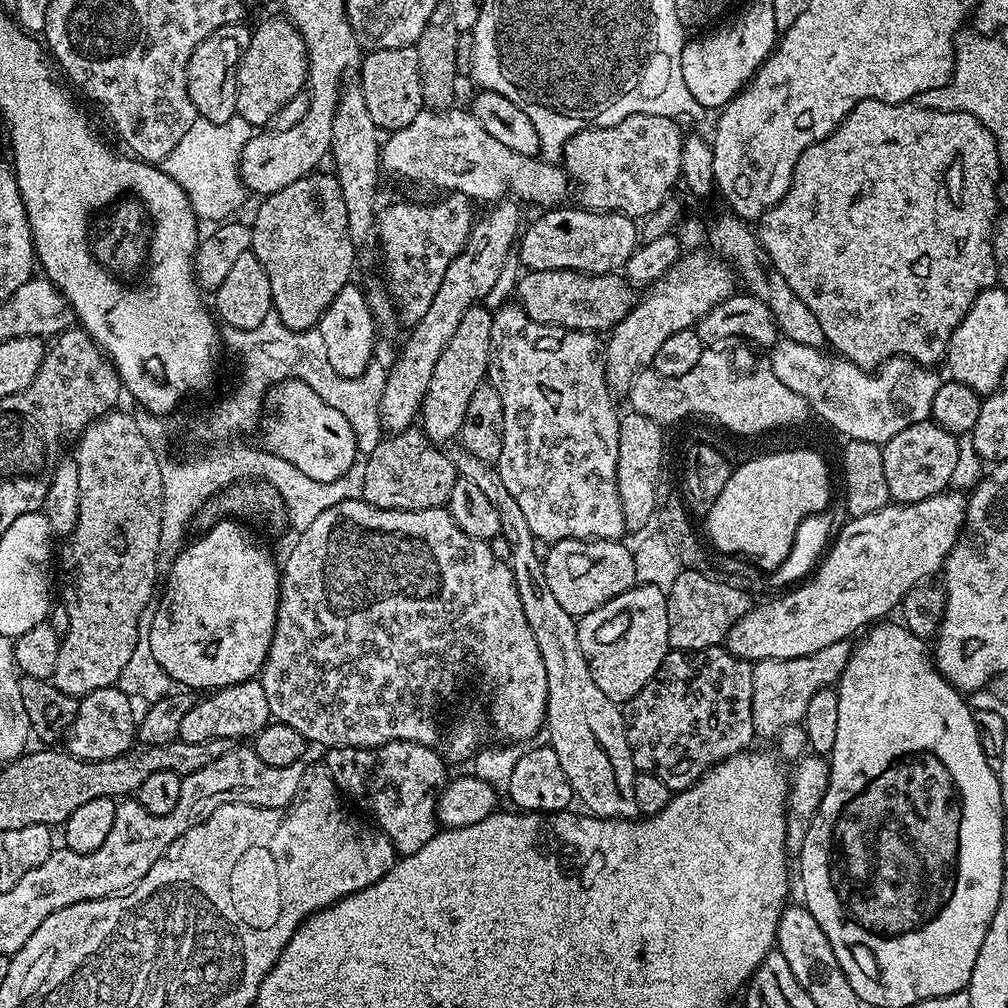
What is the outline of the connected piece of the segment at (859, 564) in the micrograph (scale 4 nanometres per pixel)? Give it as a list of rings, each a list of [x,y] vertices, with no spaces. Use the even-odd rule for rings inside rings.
[[[953,490],[931,496],[913,504],[889,503],[881,512],[851,517],[844,529],[835,533],[830,547],[824,552],[811,578],[793,587],[785,600],[772,600],[769,604],[753,607],[728,632],[726,647],[742,660],[785,660],[814,654],[822,646],[839,640],[848,640],[856,631],[880,622],[891,608],[895,609],[916,584],[927,581],[941,571],[948,551],[956,545],[960,529],[964,527],[965,497]]]

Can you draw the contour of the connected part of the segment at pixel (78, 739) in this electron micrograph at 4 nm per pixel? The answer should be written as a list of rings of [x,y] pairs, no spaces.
[[[116,686],[94,690],[83,697],[66,737],[67,752],[79,760],[109,760],[124,755],[138,740],[138,716],[132,713],[132,706],[133,701]]]

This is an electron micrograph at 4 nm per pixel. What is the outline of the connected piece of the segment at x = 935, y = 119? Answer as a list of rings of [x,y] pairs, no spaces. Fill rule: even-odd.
[[[863,100],[853,106],[847,118],[825,140],[812,145],[801,154],[792,175],[790,190],[786,190],[784,196],[773,204],[771,215],[759,217],[759,247],[780,271],[779,279],[790,290],[794,290],[794,294],[798,294],[798,298],[802,298],[802,302],[806,302],[810,310],[814,310],[818,322],[822,322],[825,341],[829,345],[833,344],[837,348],[835,351],[843,359],[865,370],[875,370],[894,356],[905,356],[907,360],[915,360],[917,364],[936,366],[939,360],[941,363],[947,357],[948,340],[964,319],[964,315],[972,308],[972,303],[979,298],[984,289],[997,283],[994,225],[998,219],[996,180],[1000,179],[1000,158],[996,150],[996,138],[976,116],[969,112],[943,108],[921,108],[915,102],[887,104],[885,100]],[[796,204],[800,204],[800,208],[808,204],[812,212],[796,212]],[[864,323],[867,324],[867,332],[862,330]]]

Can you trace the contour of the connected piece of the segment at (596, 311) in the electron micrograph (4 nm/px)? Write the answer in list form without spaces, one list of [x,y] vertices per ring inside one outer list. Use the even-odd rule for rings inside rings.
[[[574,269],[525,271],[516,292],[519,307],[539,324],[557,324],[580,331],[609,331],[625,317],[634,303],[633,287],[620,274],[588,275]]]

